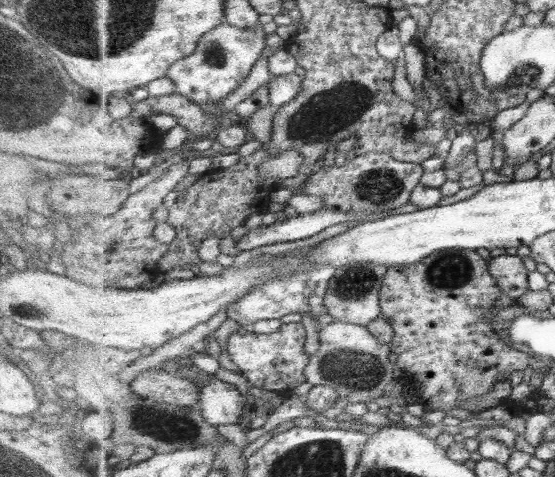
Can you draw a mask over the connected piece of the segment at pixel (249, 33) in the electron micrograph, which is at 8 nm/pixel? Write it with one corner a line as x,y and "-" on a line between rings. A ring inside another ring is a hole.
223,20
220,25
202,36
196,52
171,66
166,77
174,83
176,94
185,96
196,104
205,106
207,103
220,103
247,81
255,64
261,60
265,48
267,35
261,23
256,27
241,28

